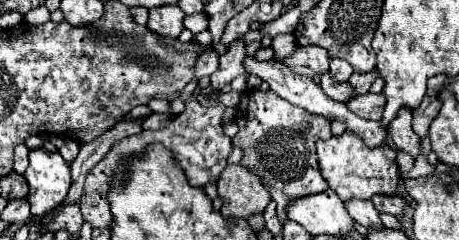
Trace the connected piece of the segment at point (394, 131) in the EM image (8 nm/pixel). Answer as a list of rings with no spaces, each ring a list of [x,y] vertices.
[[[401,108],[397,118],[387,126],[387,144],[395,150],[405,150],[413,158],[419,156],[419,138],[411,128],[411,110]]]

